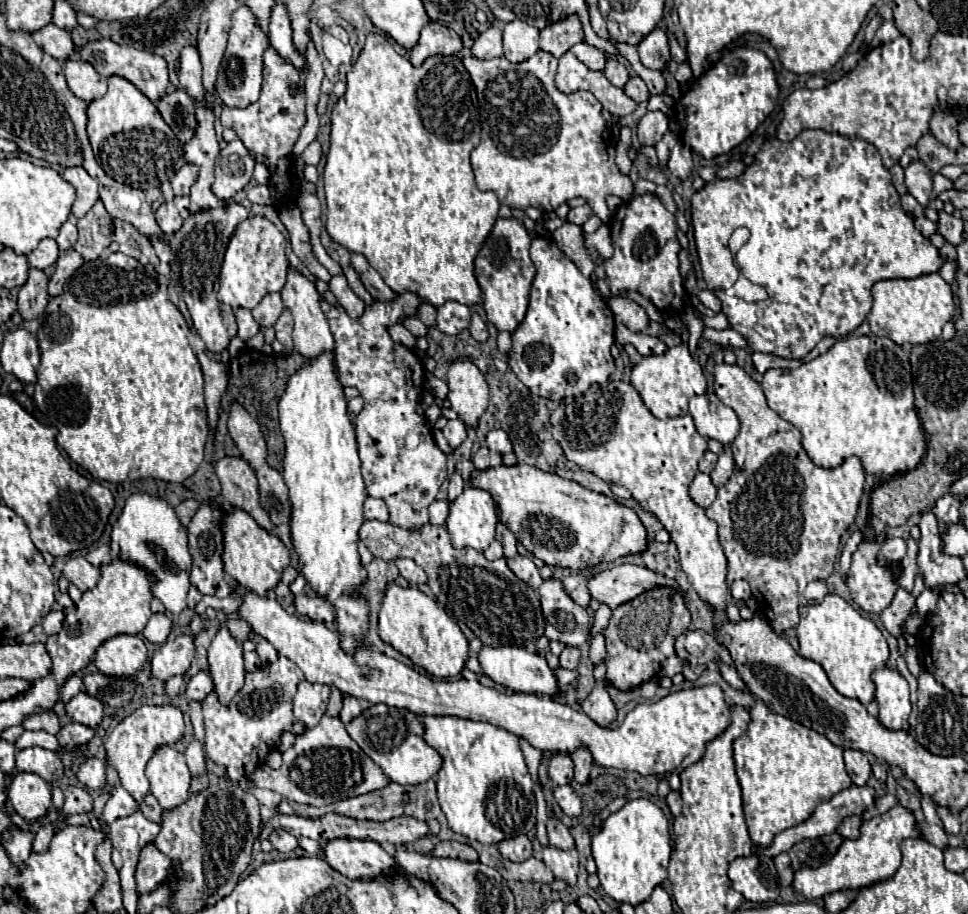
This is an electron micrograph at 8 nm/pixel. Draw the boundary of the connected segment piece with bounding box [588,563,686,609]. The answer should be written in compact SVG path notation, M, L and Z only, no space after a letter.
M622 563L614 569L596 573L590 577L590 583L588 583L590 595L594 599L606 603L612 609L616 609L656 587L670 587L686 599L686 593L674 579L658 575L646 567L628 565L628 563Z

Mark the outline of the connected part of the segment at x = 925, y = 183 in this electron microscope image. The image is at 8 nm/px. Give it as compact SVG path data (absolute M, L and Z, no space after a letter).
M916 159L906 167L906 187L908 193L924 208L925 216L937 224L938 212L928 207L932 193L932 171L924 161Z

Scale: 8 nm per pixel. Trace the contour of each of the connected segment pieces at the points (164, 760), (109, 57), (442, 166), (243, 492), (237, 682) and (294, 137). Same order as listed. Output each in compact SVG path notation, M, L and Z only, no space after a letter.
M170 745L158 747L146 765L152 795L160 801L162 809L174 809L188 799L190 769L186 757Z
M102 39L96 43L88 43L86 47L82 47L80 51L82 59L88 61L100 75L110 77L110 75L120 75L124 79L128 79L132 85L136 85L152 103L158 103L162 97L166 97L166 89L170 85L168 79L168 63L164 57L152 53L152 51L140 51L134 47L126 47L126 45L118 45L110 39Z
M378 33L368 35L360 57L348 71L348 89L344 97L340 97L332 109L330 151L328 151L326 169L324 169L324 187L326 187L326 203L328 203L328 221L326 221L328 235L332 237L332 241L344 245L346 249L362 253L394 293L412 291L434 307L440 307L444 301L450 301L450 299L468 307L478 303L482 291L474 277L474 257L480 251L480 245L484 243L484 239L488 237L500 207L500 201L494 193L490 191L484 193L476 187L474 173L470 167L470 151L478 147L478 143L480 143L480 113L478 113L476 89L458 55L434 55L434 57L428 57L420 67L412 67L408 59L400 57L394 51L394 47L388 43L384 35L378 35Z
M224 457L216 463L214 469L222 483L222 497L234 507L242 507L262 529L270 533L272 523L266 509L260 505L258 479L250 465L240 457Z
M220 629L212 639L212 645L208 647L208 663L220 703L230 705L244 685L246 671L242 665L242 647L226 629Z
M268 45L268 49L264 51L264 83L256 107L250 105L242 111L224 107L220 121L222 127L234 129L246 149L252 149L256 153L256 161L262 161L270 169L270 187L276 197L280 199L288 195L292 189L292 181L296 179L292 169L292 147L298 141L302 127L306 125L304 79L292 67L292 63L280 57L272 45Z

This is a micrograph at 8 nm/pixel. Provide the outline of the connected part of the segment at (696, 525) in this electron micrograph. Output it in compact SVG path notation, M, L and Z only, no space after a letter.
M608 381L600 387L600 419L582 419L578 421L578 411L574 409L570 399L564 399L562 405L552 413L552 435L562 445L564 455L576 465L592 471L600 479L608 483L616 483L626 487L632 497L642 505L642 509L654 513L664 529L670 533L672 541L680 553L680 565L688 575L692 587L698 591L702 599L706 599L716 609L726 607L726 557L718 543L716 523L708 519L706 509L694 503L690 497L690 483L698 473L698 461L708 449L708 439L702 437L690 415L674 417L674 419L658 419L650 413L650 409L642 403L638 391L628 381Z

